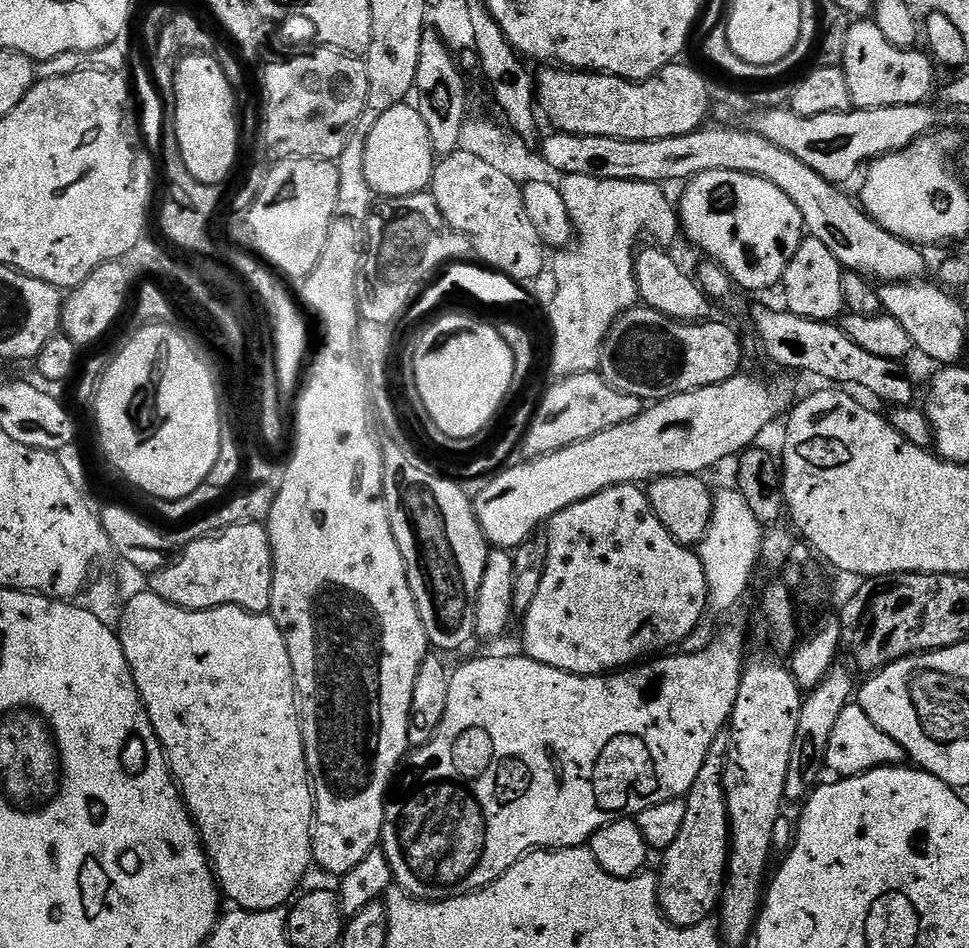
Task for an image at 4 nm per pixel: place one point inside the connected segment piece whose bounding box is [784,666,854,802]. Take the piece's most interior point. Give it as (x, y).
(818, 712)

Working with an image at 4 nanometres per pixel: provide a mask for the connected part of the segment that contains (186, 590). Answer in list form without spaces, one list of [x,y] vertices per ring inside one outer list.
[[[263,523],[232,524],[224,531],[217,532],[216,535],[204,536],[202,539],[194,541],[192,545],[180,552],[179,555],[177,555],[172,561],[172,563],[168,565],[168,567],[162,568],[158,572],[151,573],[151,575],[147,577],[147,580],[147,587],[154,594],[158,594],[158,598],[162,598],[166,602],[170,602],[179,608],[189,608],[191,612],[233,604],[239,608],[246,609],[247,612],[258,612],[261,614],[267,613],[272,606],[272,547],[270,546],[268,529]]]

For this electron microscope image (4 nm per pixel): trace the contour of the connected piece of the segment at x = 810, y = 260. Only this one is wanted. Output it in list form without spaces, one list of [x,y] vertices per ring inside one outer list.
[[[805,235],[798,246],[798,254],[790,258],[790,266],[786,266],[786,274],[782,281],[784,300],[787,311],[807,320],[823,320],[836,322],[845,315],[844,295],[842,294],[842,278],[845,269],[840,267],[838,258],[830,254],[830,249],[818,238]]]

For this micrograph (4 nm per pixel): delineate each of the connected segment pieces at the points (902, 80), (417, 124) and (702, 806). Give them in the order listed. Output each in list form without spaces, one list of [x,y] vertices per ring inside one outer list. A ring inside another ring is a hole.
[[[856,18],[851,23],[844,32],[842,67],[853,105],[858,108],[885,108],[925,103],[932,92],[933,61],[923,51],[920,53],[920,50],[892,45],[871,19]]]
[[[405,102],[386,110],[386,114],[382,114],[382,118],[378,118],[374,126],[367,129],[364,141],[366,182],[370,182],[377,197],[412,196],[415,192],[425,191],[431,185],[434,153],[430,130],[426,130],[422,114],[411,103]]]
[[[709,754],[704,759],[702,770],[698,770],[698,778],[694,778],[692,789],[686,794],[686,822],[682,822],[682,830],[678,830],[678,838],[669,848],[663,849],[664,865],[658,871],[658,895],[660,907],[667,919],[677,928],[693,928],[695,924],[703,924],[708,915],[715,913],[720,899],[720,889],[724,886],[724,878],[728,871],[728,850],[730,847],[730,829],[728,826],[728,803],[724,797],[724,765],[723,755]]]

